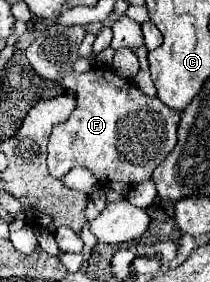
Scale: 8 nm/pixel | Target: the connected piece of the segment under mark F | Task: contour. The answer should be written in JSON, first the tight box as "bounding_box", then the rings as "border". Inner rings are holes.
{"bounding_box":[48,66,180,188],"border":[[[108,66],[92,68],[86,74],[72,72],[62,80],[64,90],[72,92],[76,98],[76,108],[70,114],[70,118],[62,124],[56,124],[52,128],[50,140],[48,140],[48,170],[52,176],[62,178],[68,170],[74,166],[88,168],[96,180],[106,186],[106,184],[116,184],[122,182],[128,188],[134,188],[142,182],[148,182],[154,168],[170,154],[172,146],[176,144],[176,128],[180,122],[178,112],[168,110],[156,96],[150,98],[140,92],[132,80],[116,78],[116,74]]]}

